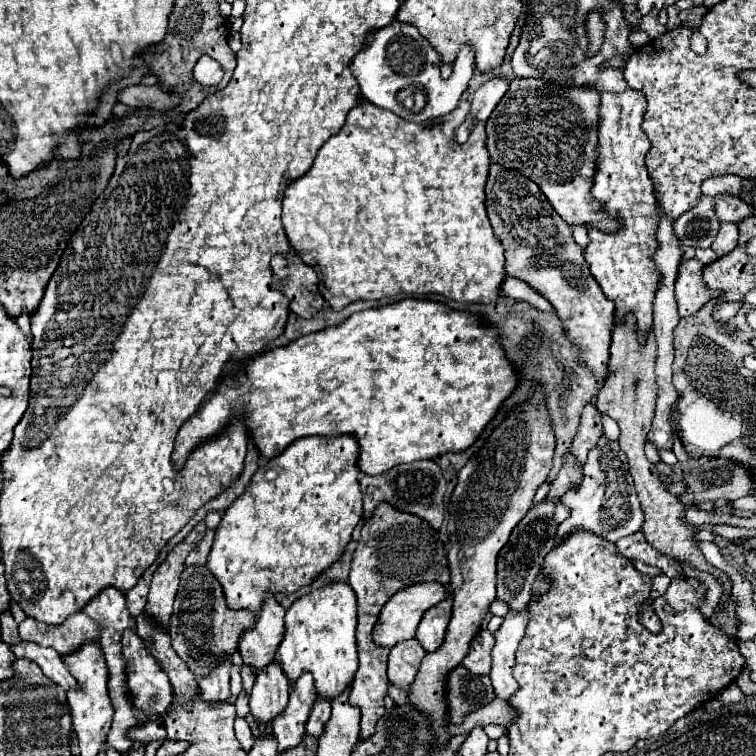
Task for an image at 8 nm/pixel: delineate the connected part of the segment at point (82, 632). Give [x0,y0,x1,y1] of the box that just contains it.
[20,612,98,656]

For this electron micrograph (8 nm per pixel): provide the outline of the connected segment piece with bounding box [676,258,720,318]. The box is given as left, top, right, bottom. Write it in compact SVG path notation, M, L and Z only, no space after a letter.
M696 258L682 260L682 264L678 266L676 302L678 302L678 314L682 318L698 312L704 306L704 302L708 302L710 298L720 296L718 292L710 294L710 290L706 290L702 286L702 278L700 278L702 268L704 268L704 264L700 264Z

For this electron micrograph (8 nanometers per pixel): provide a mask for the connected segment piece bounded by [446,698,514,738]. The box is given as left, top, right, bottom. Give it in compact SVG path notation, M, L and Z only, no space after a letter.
M494 698L492 702L478 708L476 712L466 714L458 726L446 724L446 730L454 738L454 736L460 736L460 734L468 734L474 726L488 726L488 724L508 726L512 720L514 720L514 710L510 710L510 706L506 706L506 700Z

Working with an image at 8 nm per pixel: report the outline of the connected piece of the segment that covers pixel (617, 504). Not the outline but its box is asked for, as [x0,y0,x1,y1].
[556,436,644,546]

